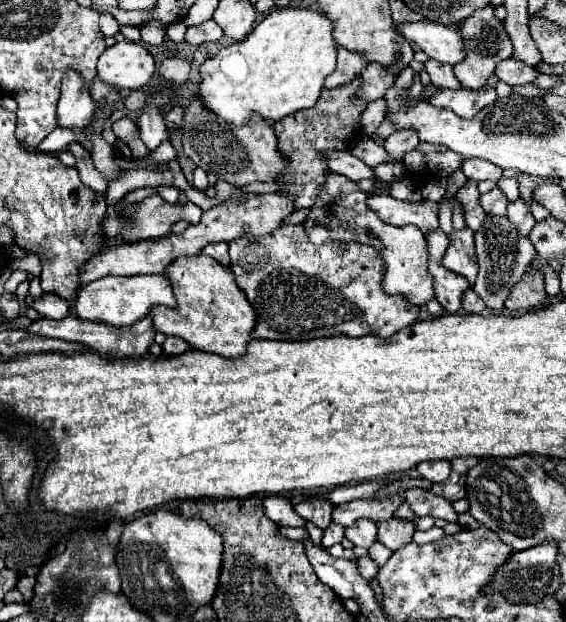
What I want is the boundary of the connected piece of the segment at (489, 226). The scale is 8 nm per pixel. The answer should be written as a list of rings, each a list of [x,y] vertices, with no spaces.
[[[486,215],[482,227],[474,233],[476,239],[476,257],[478,257],[478,277],[474,283],[474,291],[484,299],[488,309],[500,311],[504,309],[504,301],[510,289],[522,279],[530,261],[534,259],[534,245],[528,237],[520,235],[516,227],[508,221],[508,217],[490,217]]]

